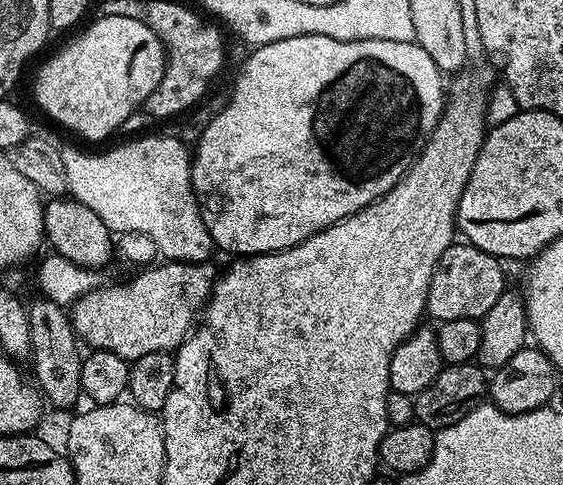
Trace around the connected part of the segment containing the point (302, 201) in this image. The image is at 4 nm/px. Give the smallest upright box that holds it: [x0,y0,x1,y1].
[190,34,444,256]

